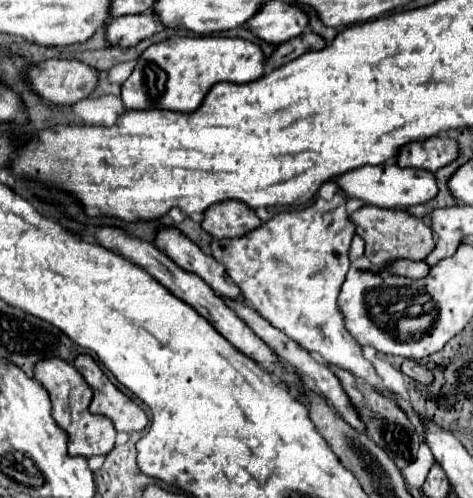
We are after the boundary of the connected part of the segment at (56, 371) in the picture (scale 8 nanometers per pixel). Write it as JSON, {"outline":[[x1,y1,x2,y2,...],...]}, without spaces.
{"outline":[[48,357,48,359,42,359,36,363,34,377,36,377,36,381,40,381,46,387,50,401,52,401,52,415,54,415,56,423,68,433,68,453,70,455,92,457,92,455,106,455,112,451,114,439,116,439,116,429,108,417,92,415,88,411,92,391,90,391,88,383,82,379,82,375,72,365,68,365,60,357]]}

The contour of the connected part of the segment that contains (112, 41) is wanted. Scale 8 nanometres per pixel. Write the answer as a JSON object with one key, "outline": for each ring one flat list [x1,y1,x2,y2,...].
{"outline":[[152,13,124,15,106,23,106,41,110,47,134,47,156,31,160,31,160,23]]}

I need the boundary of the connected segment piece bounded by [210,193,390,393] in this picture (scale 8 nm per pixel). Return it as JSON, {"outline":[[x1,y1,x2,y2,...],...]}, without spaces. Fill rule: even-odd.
{"outline":[[336,193,330,201,316,199,300,211,280,211,268,223,242,237,212,239,210,255,226,267,246,303,276,329,306,351,316,351,326,363,354,373,382,393,390,393,370,361,362,357,360,345,346,333,336,305,338,289,350,267,348,247,354,237,354,223,348,219,346,201,342,193]]}

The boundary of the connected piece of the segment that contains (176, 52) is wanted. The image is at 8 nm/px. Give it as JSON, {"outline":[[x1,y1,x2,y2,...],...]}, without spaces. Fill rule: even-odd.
{"outline":[[170,37,166,41,160,41,156,45,150,45,138,59,132,75,122,83,122,101,126,109,168,109,168,111,178,111,178,113,192,113,198,109,210,91,212,85,220,81,230,81,230,83,250,83,258,77,264,75,264,55,258,45,246,41,246,39,230,39,230,37],[160,69,166,75,164,87,160,83]]}

